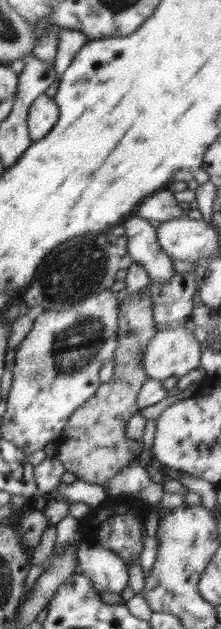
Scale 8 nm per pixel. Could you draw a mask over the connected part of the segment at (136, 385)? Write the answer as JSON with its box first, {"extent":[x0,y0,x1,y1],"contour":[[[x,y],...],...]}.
{"extent":[56,288,158,485],"contour":[[[148,288],[141,294],[125,297],[120,303],[117,322],[117,349],[112,358],[115,362],[113,378],[102,383],[93,397],[75,409],[63,429],[61,438],[56,441],[56,457],[65,470],[74,473],[78,479],[95,485],[103,485],[133,464],[144,450],[142,439],[128,439],[126,423],[139,411],[136,398],[148,378],[144,367],[145,351],[158,331],[153,320],[153,300]]]}

